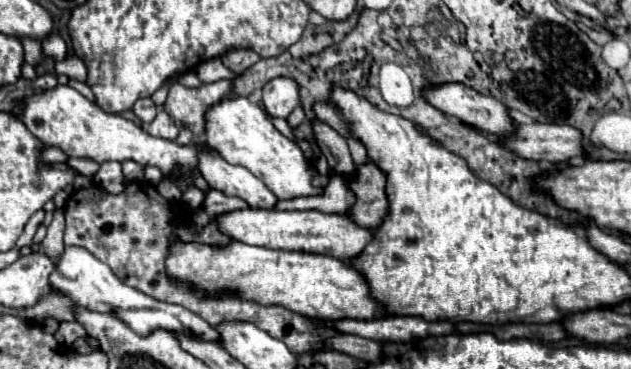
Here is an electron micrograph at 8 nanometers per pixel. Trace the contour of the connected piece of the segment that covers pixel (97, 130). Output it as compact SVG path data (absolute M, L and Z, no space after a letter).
M57 85L35 95L27 95L21 99L21 103L23 111L17 115L17 119L47 147L61 147L63 153L67 153L69 157L87 157L97 163L131 159L143 167L155 165L163 171L163 175L169 175L175 165L179 165L187 175L183 179L173 179L173 183L181 191L191 187L189 173L197 165L197 149L193 145L181 147L175 141L153 137L133 121L127 121L115 113L101 111L95 103L85 99L69 85Z

